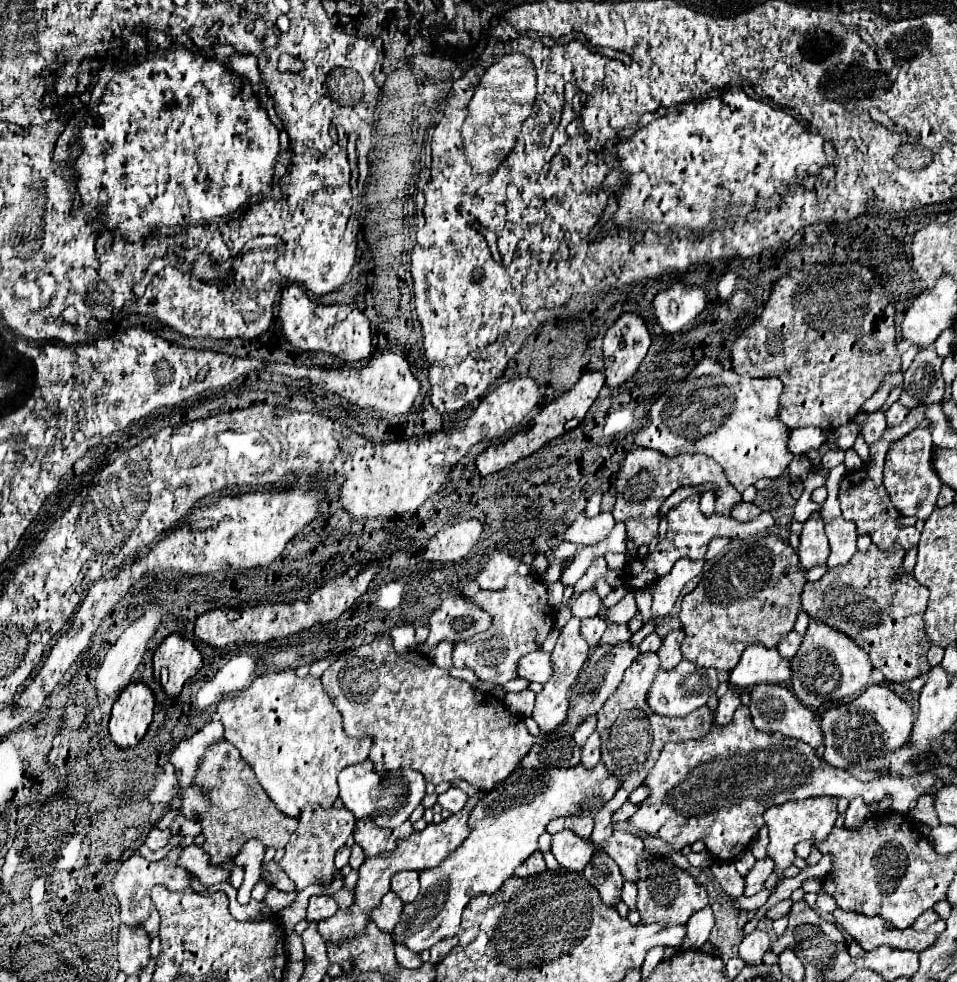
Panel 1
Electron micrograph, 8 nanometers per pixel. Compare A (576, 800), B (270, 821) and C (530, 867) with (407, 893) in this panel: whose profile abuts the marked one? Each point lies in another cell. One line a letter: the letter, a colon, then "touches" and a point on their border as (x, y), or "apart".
A: touches (418, 890)
B: apart
C: apart

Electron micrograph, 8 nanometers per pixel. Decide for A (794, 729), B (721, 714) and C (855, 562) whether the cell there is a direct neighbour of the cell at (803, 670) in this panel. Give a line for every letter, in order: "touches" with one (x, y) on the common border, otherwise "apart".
A: touches (799, 699)
B: apart
C: touches (847, 635)

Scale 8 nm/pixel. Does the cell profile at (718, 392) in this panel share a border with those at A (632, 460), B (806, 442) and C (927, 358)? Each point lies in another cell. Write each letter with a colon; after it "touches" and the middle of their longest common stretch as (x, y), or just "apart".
A: touches (695, 454)
B: touches (787, 444)
C: apart

